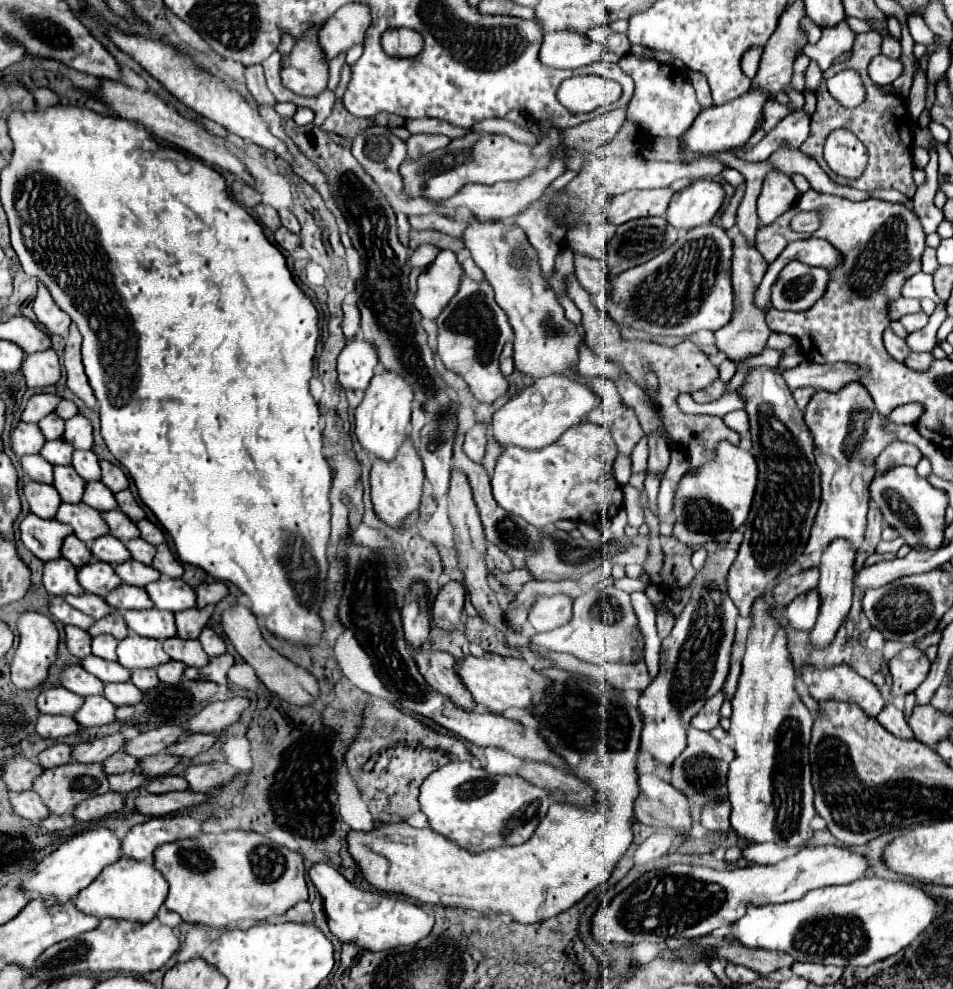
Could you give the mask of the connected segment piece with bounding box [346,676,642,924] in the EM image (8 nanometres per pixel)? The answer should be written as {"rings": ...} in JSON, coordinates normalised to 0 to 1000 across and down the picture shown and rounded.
{"rings":[[[598,684],[594,690],[581,690],[575,704],[569,708],[569,712],[573,712],[573,708],[577,708],[579,704],[583,704],[583,712],[581,714],[573,714],[575,720],[573,722],[565,722],[565,716],[567,712],[560,714],[560,722],[565,724],[567,728],[567,736],[569,736],[569,742],[575,746],[577,754],[581,760],[586,760],[586,764],[590,764],[598,777],[600,783],[604,783],[604,787],[617,791],[619,795],[623,795],[627,801],[630,801],[630,815],[627,817],[604,817],[604,815],[598,815],[598,813],[579,813],[573,827],[567,831],[565,839],[560,841],[560,845],[546,853],[546,855],[525,855],[525,857],[516,857],[516,859],[510,859],[506,863],[493,863],[489,859],[485,859],[483,855],[478,855],[476,851],[464,847],[462,843],[453,841],[451,837],[434,837],[430,835],[428,831],[399,831],[392,839],[388,841],[376,841],[376,839],[367,839],[365,845],[363,845],[363,851],[365,851],[365,863],[371,868],[371,872],[376,872],[376,878],[380,882],[380,886],[397,900],[401,902],[407,902],[407,904],[418,904],[418,906],[424,906],[424,908],[430,908],[430,910],[437,910],[437,912],[443,912],[443,914],[462,914],[462,916],[472,916],[472,918],[485,918],[485,920],[499,920],[499,922],[506,922],[506,924],[512,924],[512,922],[518,922],[518,924],[531,924],[535,926],[539,932],[544,934],[560,934],[560,932],[569,932],[569,930],[575,930],[592,920],[596,920],[598,916],[602,916],[607,910],[611,910],[621,898],[625,898],[627,894],[632,894],[640,884],[642,880],[646,878],[648,870],[657,863],[661,851],[663,851],[663,837],[661,837],[661,827],[665,823],[665,809],[669,805],[669,783],[667,783],[667,760],[669,760],[669,754],[672,754],[672,738],[674,738],[674,728],[672,728],[672,722],[667,716],[661,716],[653,704],[644,704],[640,700],[642,696],[638,692],[630,692],[630,690],[623,690],[623,688],[617,688],[617,686],[604,686],[604,684]]]}

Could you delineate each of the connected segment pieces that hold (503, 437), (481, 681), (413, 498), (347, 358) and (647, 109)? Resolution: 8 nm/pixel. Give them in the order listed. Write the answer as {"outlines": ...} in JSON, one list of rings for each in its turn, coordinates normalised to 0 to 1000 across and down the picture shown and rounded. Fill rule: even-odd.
{"outlines":[[[[577,380],[562,384],[556,392],[535,402],[518,421],[516,421],[516,441],[518,445],[531,451],[544,451],[550,455],[567,455],[583,447],[592,435],[611,427],[613,419],[627,408],[627,400],[604,386],[598,386],[590,380]]],[[[516,661],[510,665],[487,665],[485,669],[478,669],[478,677],[487,690],[487,694],[495,700],[502,714],[510,716],[512,720],[527,722],[529,718],[541,714],[541,716],[558,716],[560,710],[573,702],[579,688],[569,684],[565,677],[560,677],[550,665],[529,665],[523,661]]],[[[430,439],[424,443],[422,451],[418,453],[418,459],[411,467],[390,463],[390,475],[388,475],[388,489],[390,489],[390,510],[395,520],[399,522],[401,528],[407,532],[420,534],[422,526],[437,518],[441,512],[441,502],[443,502],[443,487],[445,487],[445,475],[443,475],[443,465],[432,449]]],[[[371,340],[363,346],[355,360],[355,384],[361,392],[382,396],[388,382],[392,380],[395,368],[397,358],[392,348],[384,346],[380,340]]],[[[665,55],[653,57],[648,67],[665,81],[665,99],[659,105],[657,119],[665,119],[665,123],[669,123],[674,138],[678,140],[716,138],[724,129],[724,125],[728,123],[728,119],[737,109],[718,73],[707,69],[705,65],[695,65]]]]}

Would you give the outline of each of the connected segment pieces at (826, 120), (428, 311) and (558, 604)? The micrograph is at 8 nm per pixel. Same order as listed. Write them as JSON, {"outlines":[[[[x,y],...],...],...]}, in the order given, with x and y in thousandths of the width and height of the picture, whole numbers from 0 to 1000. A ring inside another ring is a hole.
{"outlines":[[[[907,32],[907,34],[898,34],[896,40],[896,49],[894,49],[894,59],[892,63],[884,63],[879,67],[871,67],[865,77],[863,77],[863,85],[856,91],[856,113],[850,117],[850,138],[846,140],[846,144],[839,148],[839,152],[844,156],[848,156],[850,160],[854,160],[860,170],[879,186],[884,188],[894,188],[900,192],[942,192],[949,198],[957,200],[961,194],[961,186],[957,182],[957,158],[955,158],[955,150],[957,150],[957,129],[955,129],[955,117],[953,117],[953,105],[949,99],[944,99],[944,95],[932,95],[928,93],[919,83],[913,81],[911,77],[911,61],[917,59],[924,54],[925,36],[921,32]],[[888,69],[896,69],[898,73],[902,73],[907,85],[909,85],[909,103],[900,109],[886,109],[884,105],[879,105],[867,91],[867,79],[875,77],[881,71]],[[877,129],[888,129],[892,133],[896,133],[900,138],[900,142],[911,150],[913,154],[913,168],[911,172],[905,176],[905,180],[900,182],[892,182],[892,180],[877,180],[877,176],[863,166],[863,150],[865,150],[865,142],[867,138],[877,131]]],[[[464,253],[439,281],[434,309],[445,322],[460,322],[483,291],[485,269],[474,253]]],[[[583,601],[577,605],[569,603],[558,613],[554,627],[562,639],[573,639],[573,637],[581,637],[586,633],[592,633],[600,625],[600,609],[602,607],[594,601]]]]}

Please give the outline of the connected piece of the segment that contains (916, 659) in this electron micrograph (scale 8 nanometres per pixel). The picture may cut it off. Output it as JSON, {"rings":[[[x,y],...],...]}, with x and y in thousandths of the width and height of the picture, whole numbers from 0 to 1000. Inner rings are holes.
{"rings":[[[959,651],[944,657],[932,669],[932,673],[934,673],[934,681],[938,686],[938,694],[936,694],[938,704],[961,698],[972,688],[972,681],[976,679],[974,663],[970,661],[970,657],[965,657]]]}

